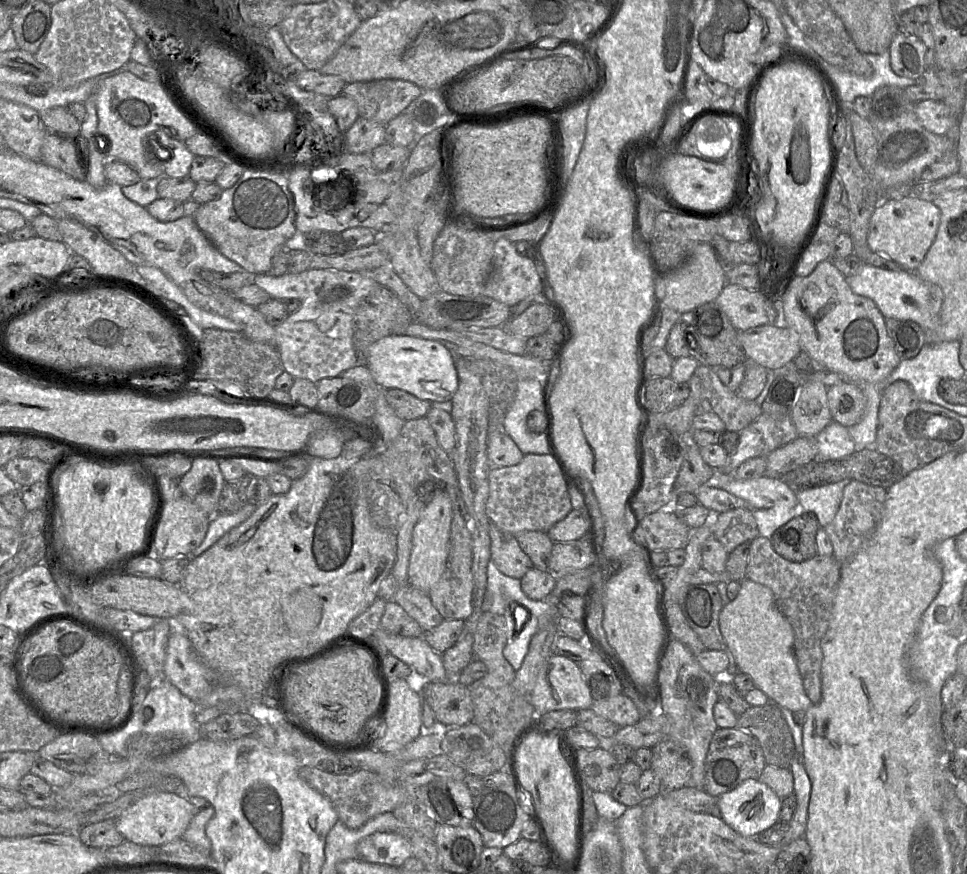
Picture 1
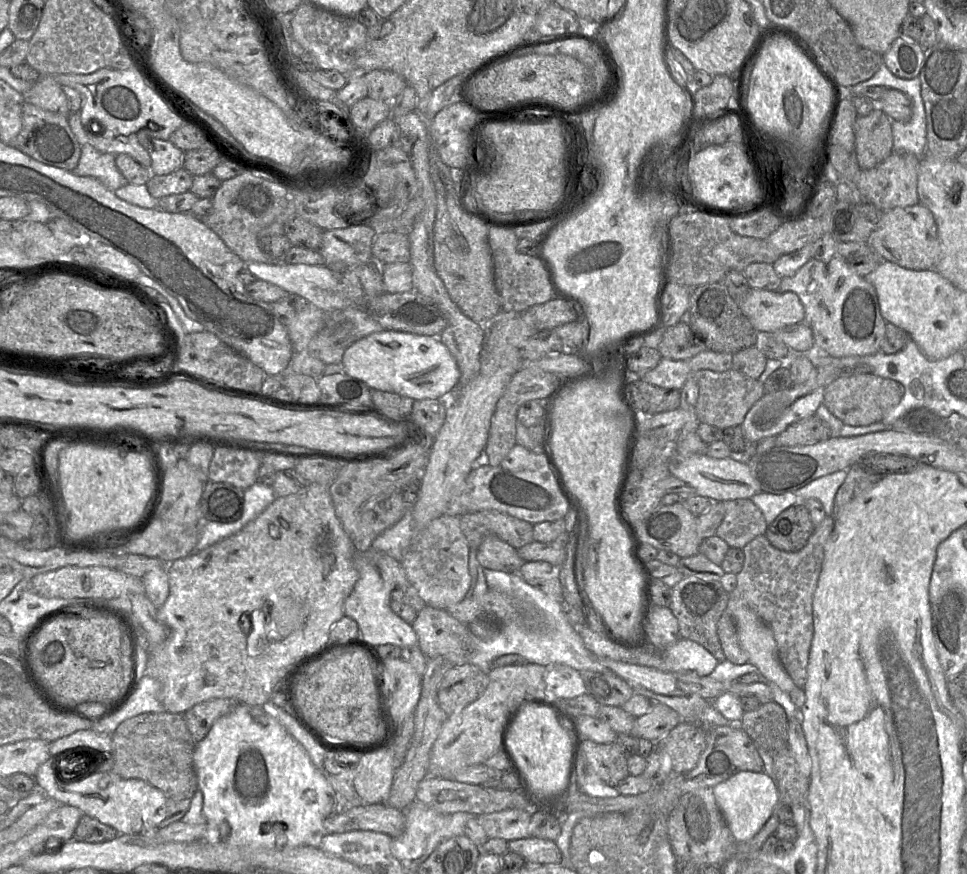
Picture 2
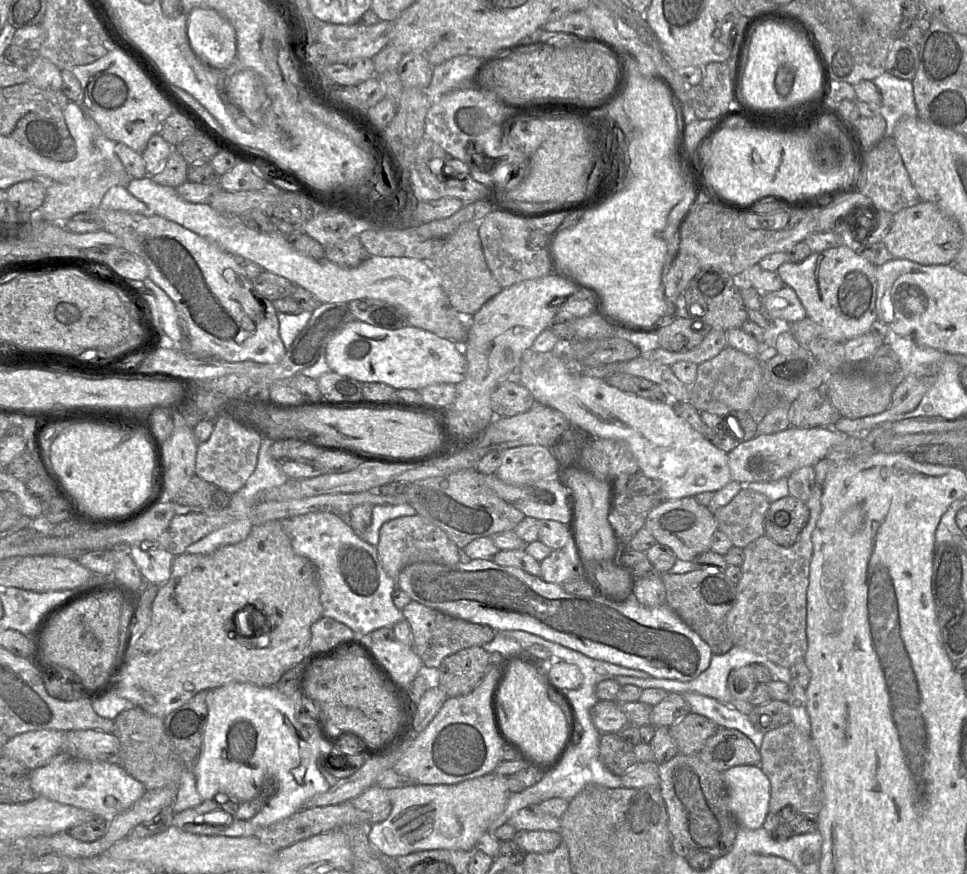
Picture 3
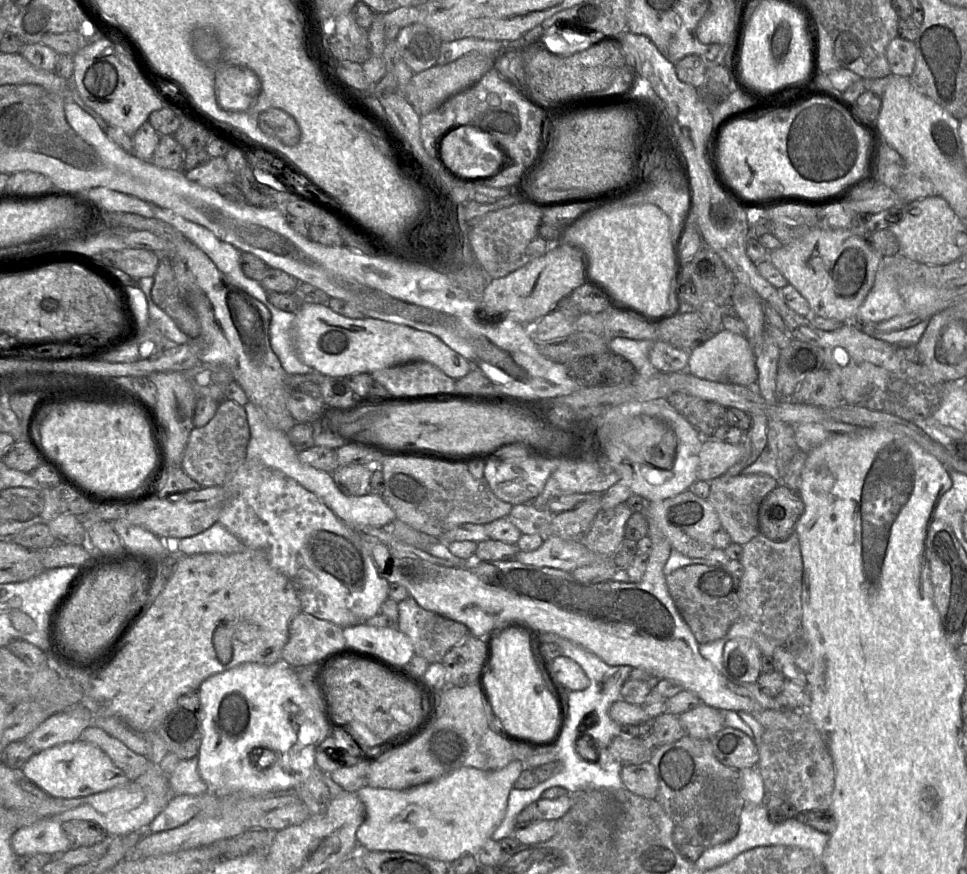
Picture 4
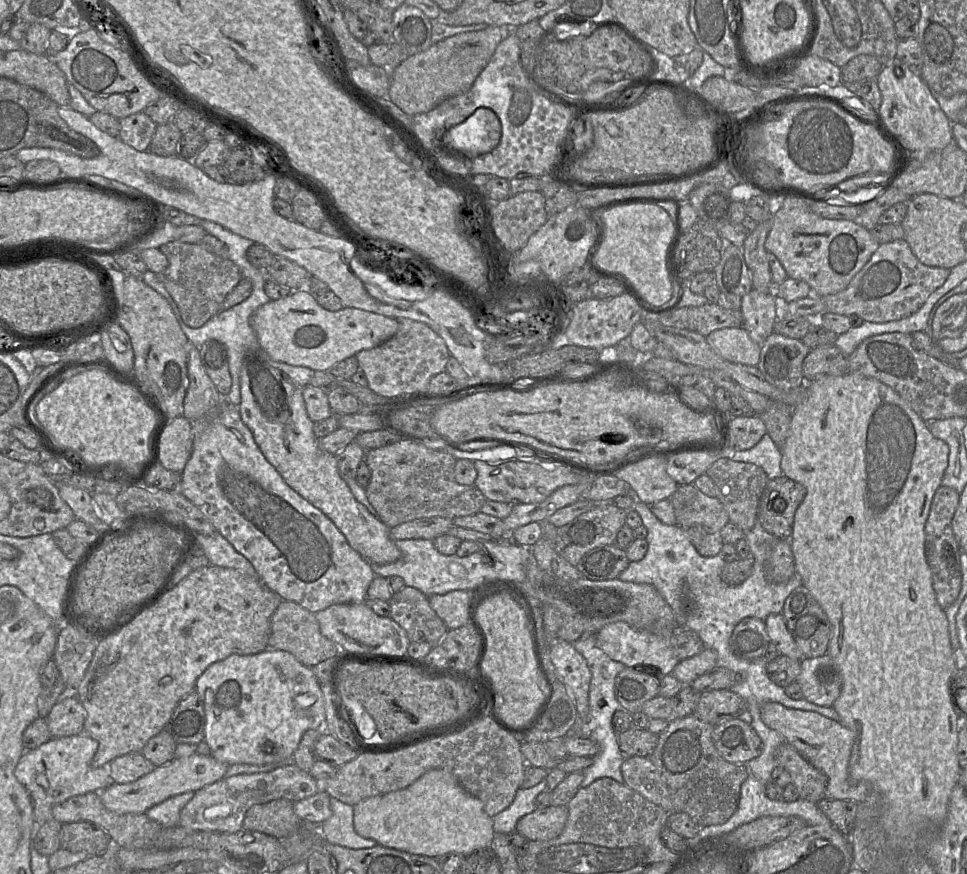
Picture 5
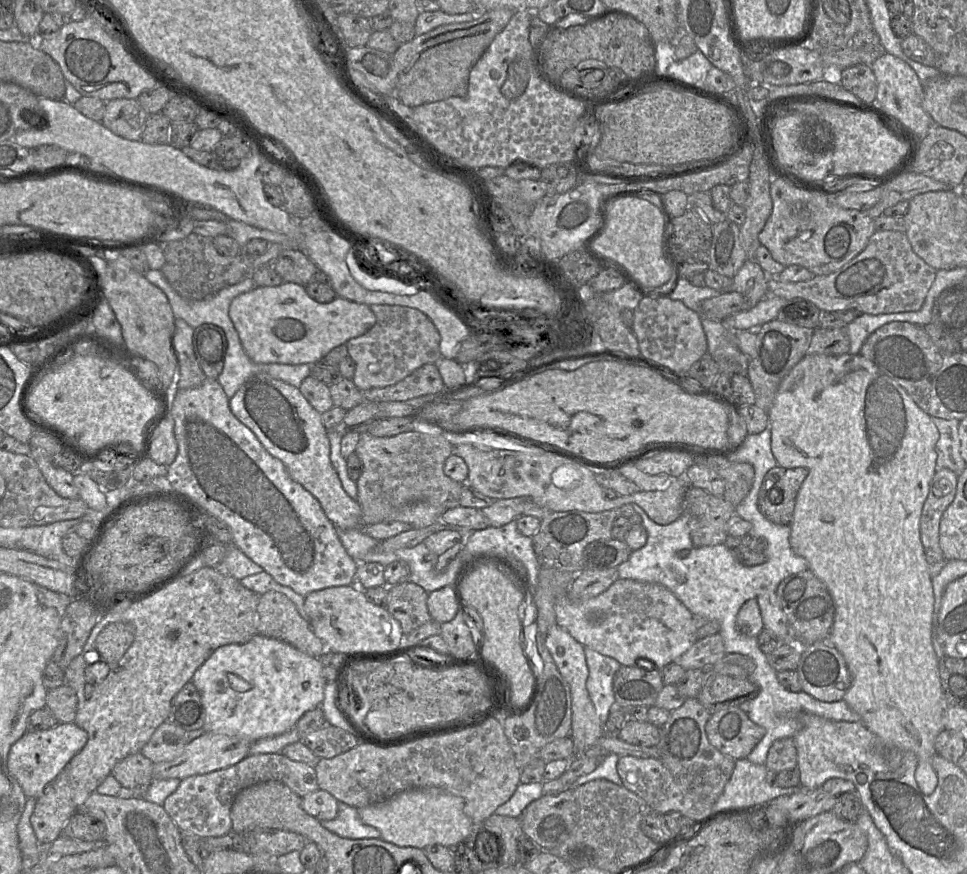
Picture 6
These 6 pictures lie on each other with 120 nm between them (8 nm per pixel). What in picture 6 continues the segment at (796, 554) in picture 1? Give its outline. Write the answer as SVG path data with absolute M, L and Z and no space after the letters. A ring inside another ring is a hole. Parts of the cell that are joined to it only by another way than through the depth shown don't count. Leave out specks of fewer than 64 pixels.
M779 465L764 476L758 494L760 512L778 525L791 525L799 489L808 474L804 467L787 469Z

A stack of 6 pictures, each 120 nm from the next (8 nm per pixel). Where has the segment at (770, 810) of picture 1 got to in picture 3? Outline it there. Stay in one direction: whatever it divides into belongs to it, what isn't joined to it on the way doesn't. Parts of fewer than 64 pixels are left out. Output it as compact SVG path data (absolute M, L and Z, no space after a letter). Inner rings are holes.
M734 766L723 772L729 806L739 826L756 830L763 826L771 797L768 777L759 766Z

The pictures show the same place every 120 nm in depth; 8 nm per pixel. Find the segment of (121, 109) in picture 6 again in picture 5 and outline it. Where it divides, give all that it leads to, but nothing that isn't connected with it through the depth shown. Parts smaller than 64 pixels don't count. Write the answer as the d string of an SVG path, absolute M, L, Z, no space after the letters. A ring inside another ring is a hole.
M144 112L119 119L119 124L122 142L139 152L148 151L157 125Z

